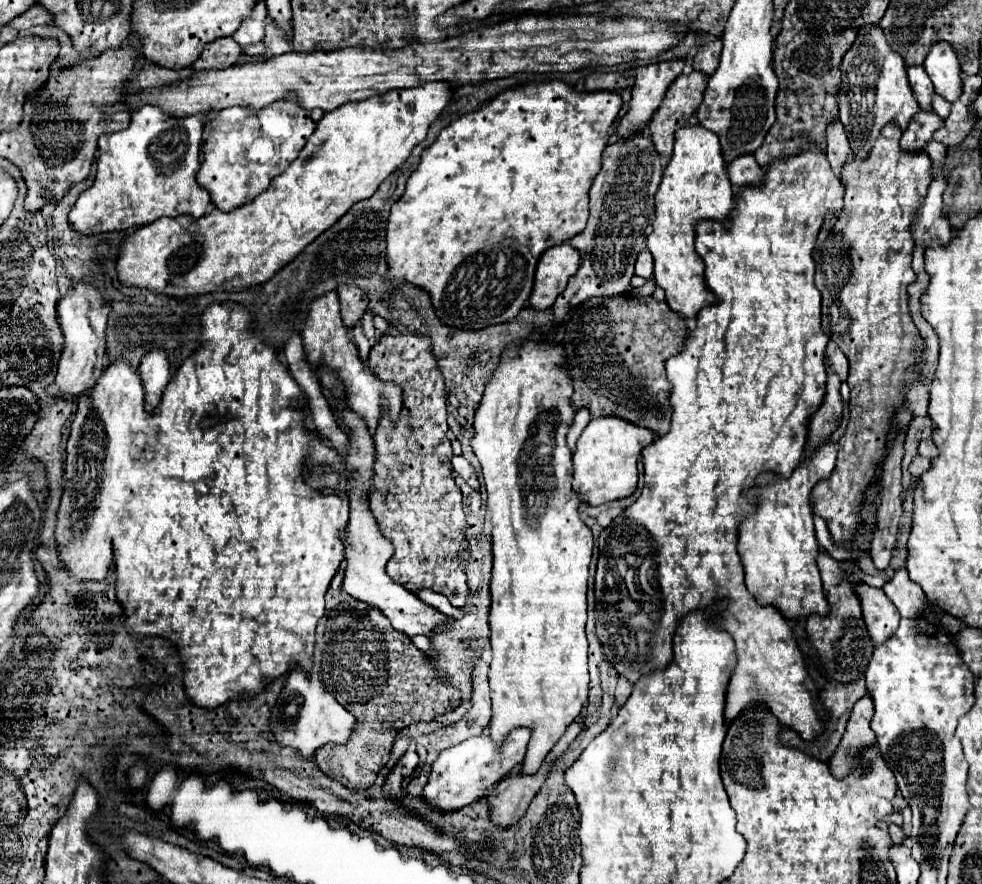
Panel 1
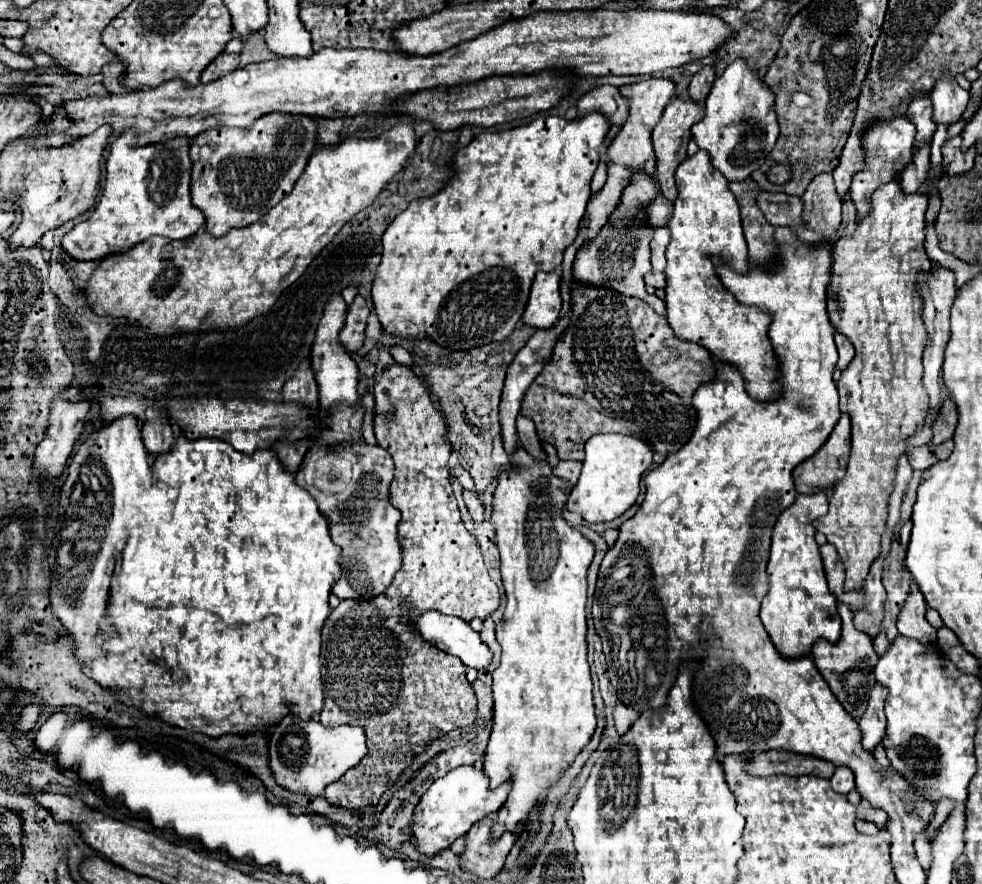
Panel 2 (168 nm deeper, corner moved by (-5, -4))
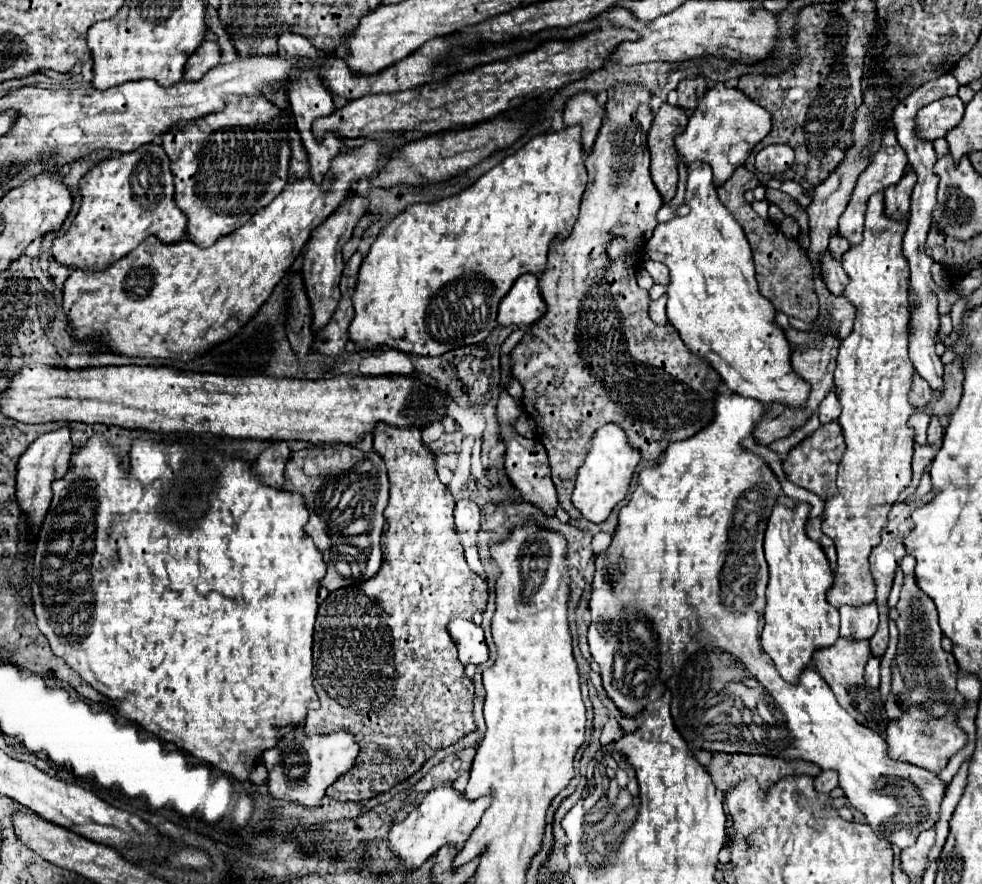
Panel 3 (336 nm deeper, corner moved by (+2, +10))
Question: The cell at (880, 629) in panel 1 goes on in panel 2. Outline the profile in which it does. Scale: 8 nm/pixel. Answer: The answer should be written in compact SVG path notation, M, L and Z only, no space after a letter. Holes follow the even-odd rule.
M841 590L841 604L849 604L851 610L859 610L863 606L863 594L861 592L843 592Z

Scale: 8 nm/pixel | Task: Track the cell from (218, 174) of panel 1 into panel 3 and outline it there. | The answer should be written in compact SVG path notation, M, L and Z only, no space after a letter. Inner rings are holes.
M238 98L228 100L222 112L214 112L214 116L206 116L206 120L196 120L194 124L182 124L182 128L172 128L166 132L166 136L162 136L162 146L170 156L170 168L174 172L174 198L188 214L186 234L190 240L202 248L210 246L214 240L218 240L218 236L240 228L254 212L270 204L270 200L282 192L290 178L290 122L292 112L274 106L266 98Z

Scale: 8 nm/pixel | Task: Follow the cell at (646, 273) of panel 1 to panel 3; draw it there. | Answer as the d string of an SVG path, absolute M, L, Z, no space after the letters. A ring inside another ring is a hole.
M648 260L646 262L646 270L648 270L648 274L652 276L652 280L656 282L656 284L668 284L668 268L666 266L662 266L660 262L654 262L654 260Z

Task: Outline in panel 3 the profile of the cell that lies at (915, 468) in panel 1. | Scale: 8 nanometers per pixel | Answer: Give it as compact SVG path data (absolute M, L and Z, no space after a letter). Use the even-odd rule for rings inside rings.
M916 412L910 418L910 426L914 428L914 442L916 444L926 444L926 430L930 424L930 416L924 412Z

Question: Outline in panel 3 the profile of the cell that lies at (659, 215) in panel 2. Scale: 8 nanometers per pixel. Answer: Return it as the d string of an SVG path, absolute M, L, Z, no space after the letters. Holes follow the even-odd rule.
M616 84L608 90L606 120L598 132L594 148L586 154L588 186L582 196L580 216L566 238L552 242L548 266L540 276L540 292L548 312L510 352L514 360L512 376L523 387L525 412L532 416L536 414L534 420L538 424L540 442L548 450L560 506L572 518L580 518L580 512L570 502L576 468L580 468L590 436L596 428L606 422L622 424L628 432L630 444L640 450L642 458L656 460L670 442L694 436L694 432L710 420L714 412L714 388L720 384L716 370L682 344L682 338L674 328L660 328L648 318L650 296L646 290L638 288L636 270L624 268L622 260L610 262L604 250L604 242L610 240L610 236L626 236L630 246L640 250L658 224L656 212L662 206L662 196L650 176L650 154L646 146L646 134L652 124L652 110L648 106L650 98L652 94L642 84Z

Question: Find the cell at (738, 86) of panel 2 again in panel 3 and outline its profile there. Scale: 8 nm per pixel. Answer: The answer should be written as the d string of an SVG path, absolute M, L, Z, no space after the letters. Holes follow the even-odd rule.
M716 82L714 88L708 88L698 100L684 132L676 136L676 148L684 156L684 164L694 160L708 162L714 170L714 182L720 186L732 176L736 166L746 162L752 148L770 132L770 128L772 116L766 108L752 102L742 90L726 88L724 82Z

